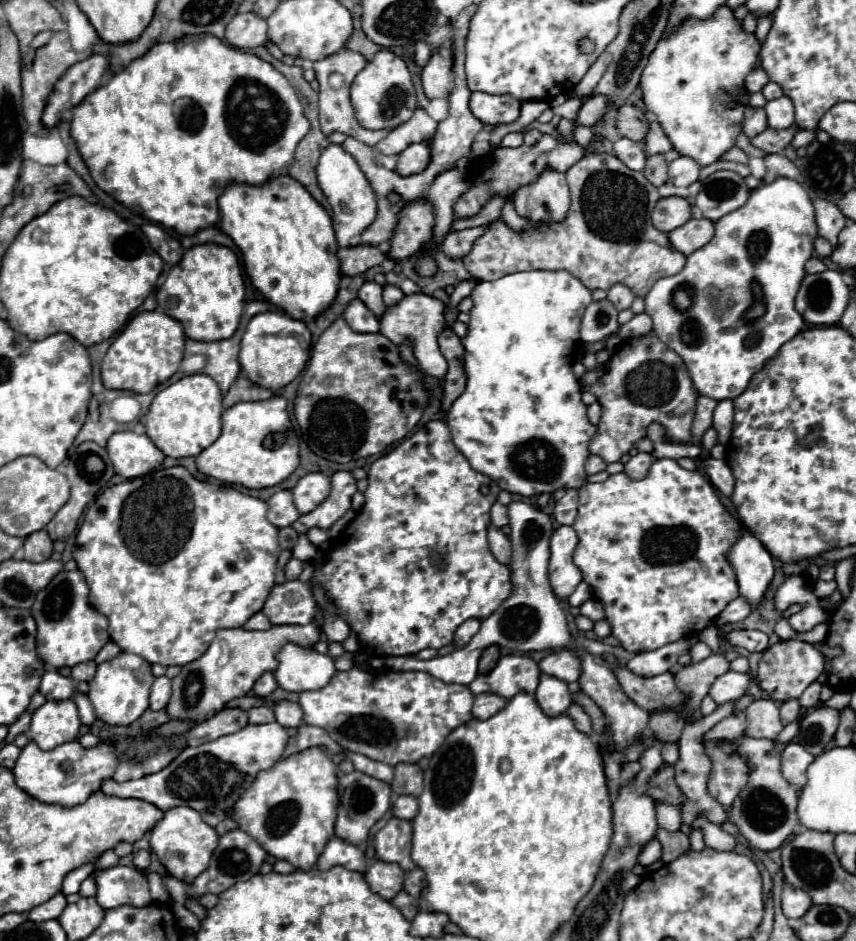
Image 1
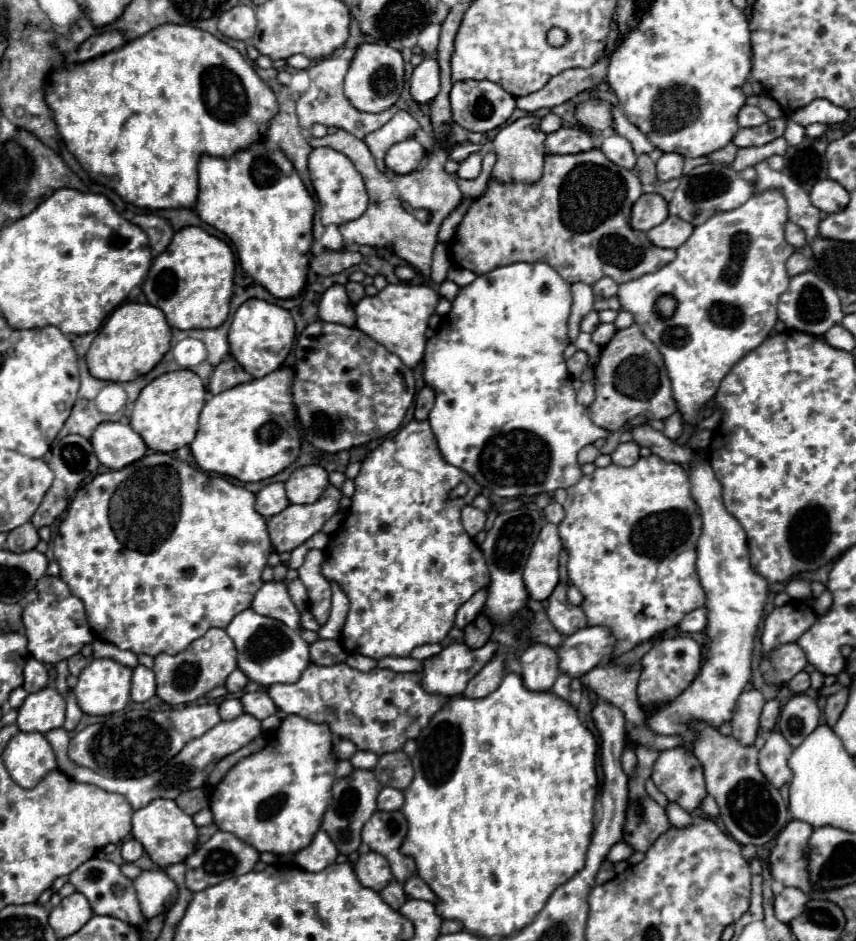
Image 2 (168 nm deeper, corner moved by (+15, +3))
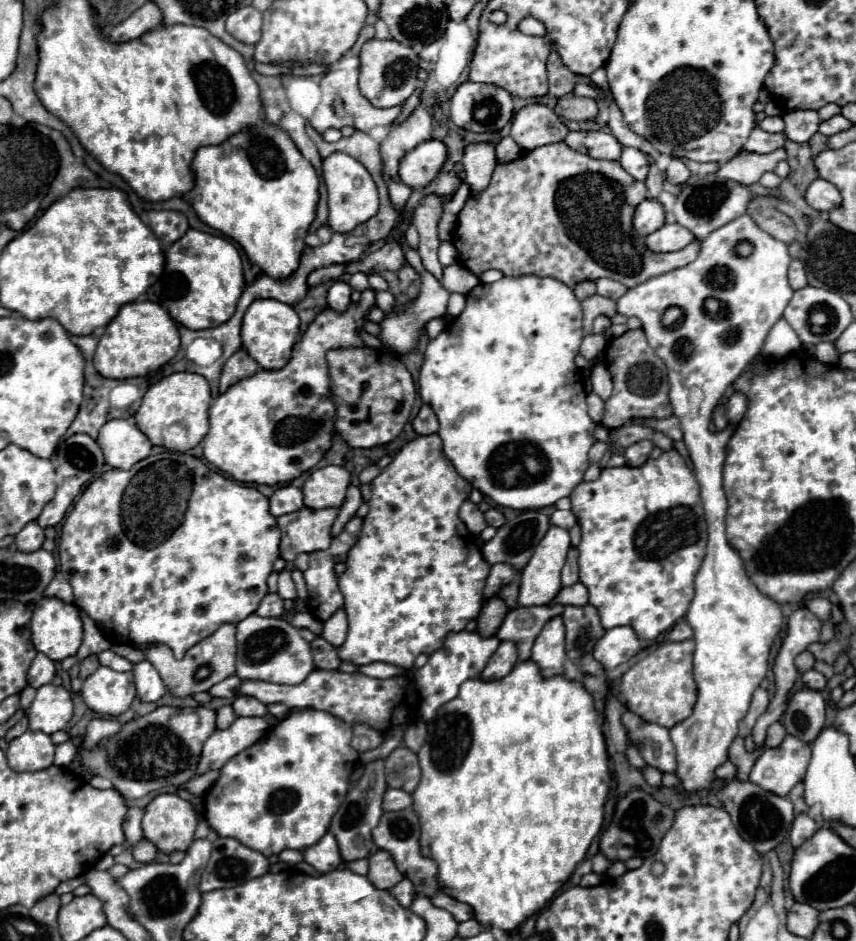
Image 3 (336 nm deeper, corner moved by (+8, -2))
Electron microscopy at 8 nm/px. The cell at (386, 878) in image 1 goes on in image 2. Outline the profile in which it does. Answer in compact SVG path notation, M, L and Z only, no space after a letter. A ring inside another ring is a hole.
M376 852L362 854L358 858L358 862L354 864L354 870L356 870L356 876L362 882L362 886L372 888L376 892L380 892L392 880L388 860L382 854L376 854Z

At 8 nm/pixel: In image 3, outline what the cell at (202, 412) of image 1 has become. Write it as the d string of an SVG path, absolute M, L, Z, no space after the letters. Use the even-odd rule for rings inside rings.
M173 373L147 389L141 407L135 413L135 425L149 437L153 445L185 453L195 445L199 445L199 441L209 431L207 419L209 403L211 403L211 389L205 377L197 373Z

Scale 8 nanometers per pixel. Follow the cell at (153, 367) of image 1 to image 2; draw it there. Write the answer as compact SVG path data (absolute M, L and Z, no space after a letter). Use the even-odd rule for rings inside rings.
M126 302L108 316L106 324L100 328L86 354L86 362L94 378L110 382L130 382L138 376L148 374L168 350L170 326L164 318L164 312L152 304Z

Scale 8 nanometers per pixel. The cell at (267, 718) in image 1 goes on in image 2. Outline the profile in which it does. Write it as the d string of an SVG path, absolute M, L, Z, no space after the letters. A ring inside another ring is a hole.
M236 698L222 700L222 702L220 702L220 718L222 718L222 720L238 718L242 712L244 712L244 710L242 710L242 704L240 704L240 700L236 700Z

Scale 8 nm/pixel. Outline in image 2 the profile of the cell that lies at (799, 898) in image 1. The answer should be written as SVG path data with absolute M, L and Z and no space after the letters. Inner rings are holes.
M784 888L782 894L778 894L774 900L776 918L784 924L790 924L792 918L800 916L800 910L804 910L808 900L808 894L804 894L800 888Z

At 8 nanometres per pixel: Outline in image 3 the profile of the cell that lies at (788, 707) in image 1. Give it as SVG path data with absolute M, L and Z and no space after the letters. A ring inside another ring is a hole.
M773 723L769 729L767 729L767 739L765 739L765 745L767 747L777 747L785 737L785 727L781 723Z

